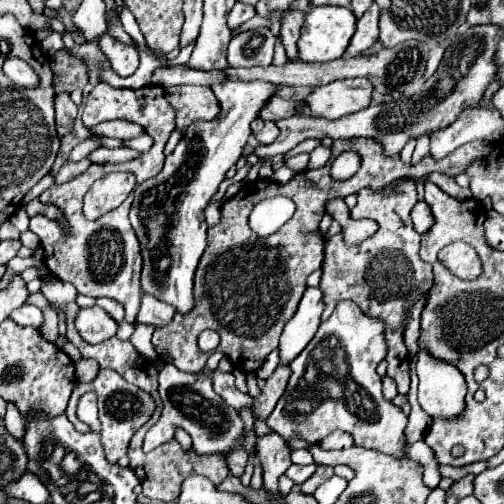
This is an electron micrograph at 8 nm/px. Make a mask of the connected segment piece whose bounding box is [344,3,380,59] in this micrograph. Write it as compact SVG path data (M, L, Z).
M374 3L360 19L356 25L356 33L352 35L352 41L344 53L344 57L352 59L362 55L362 51L370 49L376 41L378 41L378 17L380 17L380 9Z

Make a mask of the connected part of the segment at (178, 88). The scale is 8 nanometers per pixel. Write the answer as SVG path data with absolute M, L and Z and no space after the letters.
M174 85L166 87L166 99L176 111L176 131L184 133L194 121L212 121L218 117L218 99L210 87Z

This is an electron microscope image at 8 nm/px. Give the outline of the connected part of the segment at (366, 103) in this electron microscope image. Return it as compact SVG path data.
M366 77L338 79L314 89L306 97L306 105L310 107L314 117L340 119L358 109L370 107L372 91L374 87L370 85L370 81L366 81Z

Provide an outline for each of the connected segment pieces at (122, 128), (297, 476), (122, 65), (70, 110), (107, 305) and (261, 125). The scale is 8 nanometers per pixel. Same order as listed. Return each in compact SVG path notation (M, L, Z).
M124 119L100 123L100 125L92 127L90 131L92 131L92 135L106 135L106 137L116 137L116 139L132 139L132 137L146 133L140 125L134 125L134 123L124 121Z
M290 465L286 471L286 477L290 477L294 483L304 483L312 473L316 471L316 465Z
M104 33L100 37L100 47L106 53L106 57L112 63L112 69L120 75L120 77L128 77L136 71L138 67L138 51L130 45L120 43L118 39L114 39L112 35Z
M68 93L56 95L56 129L58 129L60 137L72 131L76 113L78 113L78 107L74 105L74 101L70 99Z
M98 299L96 305L102 307L112 319L124 321L124 309L122 309L122 305L118 305L118 301L112 301L112 299Z
M254 119L254 121L252 121L252 133L262 145L268 145L268 143L276 141L280 130L273 121Z

